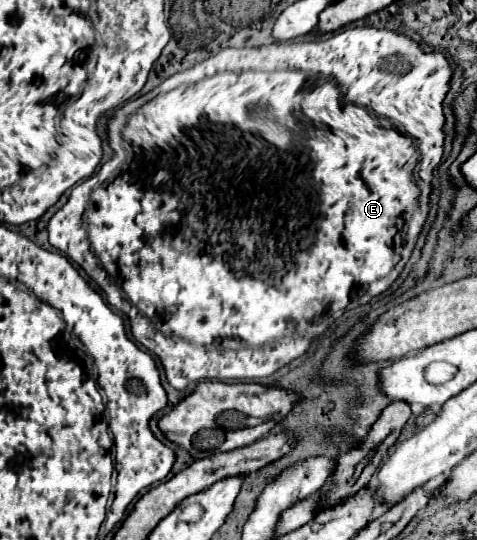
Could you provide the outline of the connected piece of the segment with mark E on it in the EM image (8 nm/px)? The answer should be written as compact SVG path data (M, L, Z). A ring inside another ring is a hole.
M346 27L346 29L338 31L336 35L332 35L330 39L322 39L322 41L286 41L286 43L276 41L276 43L258 45L258 47L220 49L216 55L204 59L202 63L196 63L194 67L190 67L186 71L180 71L180 73L164 79L150 93L140 95L140 97L124 103L120 109L116 109L107 116L107 138L114 155L110 162L103 163L90 179L73 187L68 203L48 223L48 241L62 255L70 257L74 263L78 263L86 271L86 275L104 291L104 295L112 307L122 309L128 315L128 319L132 321L130 325L132 325L134 339L138 343L142 343L148 351L152 351L162 361L164 371L166 371L166 379L174 389L184 391L194 383L210 381L210 379L228 381L228 379L270 377L278 369L282 369L288 363L292 363L294 359L302 357L308 351L313 339L318 339L336 319L340 319L340 315L346 311L350 301L356 295L360 295L362 289L367 288L368 299L372 299L386 291L402 273L402 269L404 269L406 261L410 259L412 250L416 247L416 241L423 231L428 213L430 213L429 197L432 193L432 173L438 167L438 163L442 159L442 151L444 151L444 107L442 107L442 103L444 103L444 97L450 89L450 81L452 81L452 65L448 63L444 53L440 53L440 51L426 53L410 37L406 37L398 31L378 29L378 27ZM384 117L402 125L410 137L418 139L420 163L418 163L418 153L416 153L414 141L408 135L404 135L392 121L388 121ZM124 141L128 141L132 147L140 149L142 155L138 161L142 161L142 163L123 165L127 159L126 153L124 153ZM120 289L124 291L128 301L144 315L136 313L136 309L130 303L124 303Z

